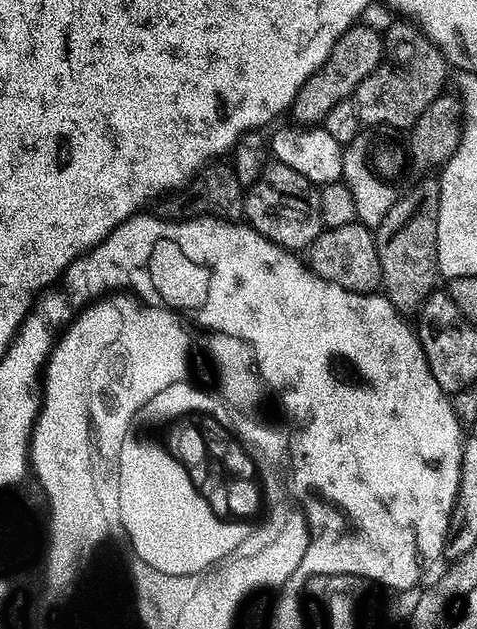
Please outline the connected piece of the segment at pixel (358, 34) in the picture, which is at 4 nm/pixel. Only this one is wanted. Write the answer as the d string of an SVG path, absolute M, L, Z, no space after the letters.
M355 23L348 31L344 31L344 35L340 35L328 59L309 77L304 87L300 87L293 105L288 110L289 116L294 116L299 126L314 127L322 123L332 107L353 98L361 81L372 75L381 64L384 52L383 34L379 30L377 33L370 25L362 24Z

